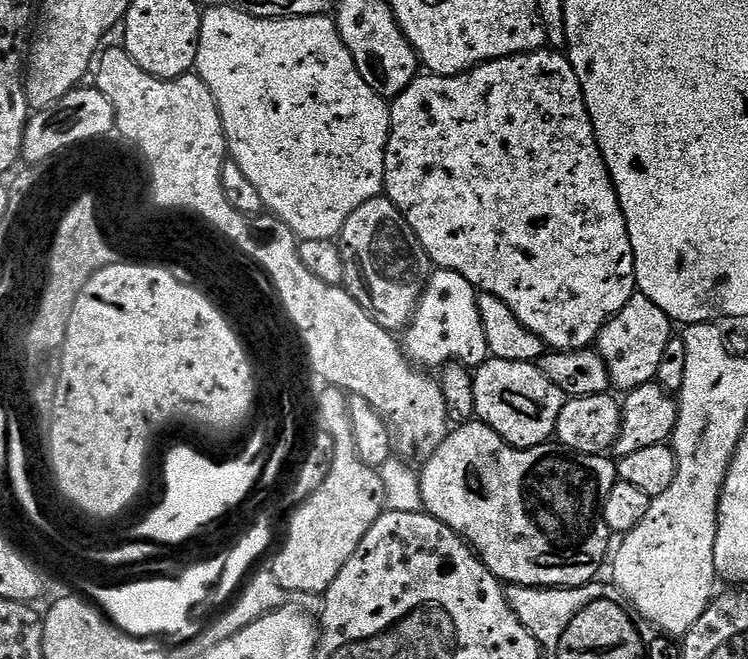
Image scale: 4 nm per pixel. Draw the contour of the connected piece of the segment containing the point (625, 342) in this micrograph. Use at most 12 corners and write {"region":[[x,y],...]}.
{"region":[[630,298],[595,349],[608,379],[651,384],[674,338],[650,298]]}

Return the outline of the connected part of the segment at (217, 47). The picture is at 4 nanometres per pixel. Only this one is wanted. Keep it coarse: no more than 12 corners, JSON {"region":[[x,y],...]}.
{"region":[[205,7],[194,72],[297,241],[385,195],[331,15]]}

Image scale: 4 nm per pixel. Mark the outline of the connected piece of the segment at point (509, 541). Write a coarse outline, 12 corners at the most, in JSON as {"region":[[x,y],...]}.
{"region":[[469,419],[419,469],[423,511],[505,585],[605,567],[607,455]]}

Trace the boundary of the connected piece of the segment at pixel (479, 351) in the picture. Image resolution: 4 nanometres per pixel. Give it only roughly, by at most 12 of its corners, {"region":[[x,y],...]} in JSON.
{"region":[[436,270],[402,332],[417,366],[489,359],[478,290]]}

